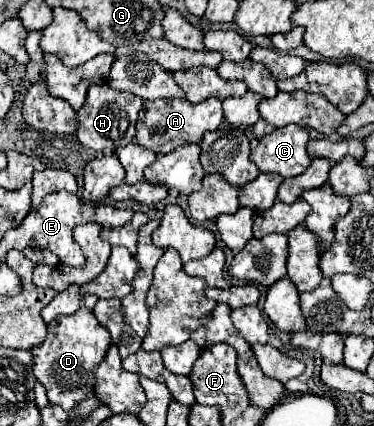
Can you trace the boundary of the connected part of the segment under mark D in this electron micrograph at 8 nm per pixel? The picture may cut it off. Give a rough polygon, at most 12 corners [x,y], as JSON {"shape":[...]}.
{"shape":[[88,308],[58,316],[34,374],[66,410],[94,394],[110,332]]}

